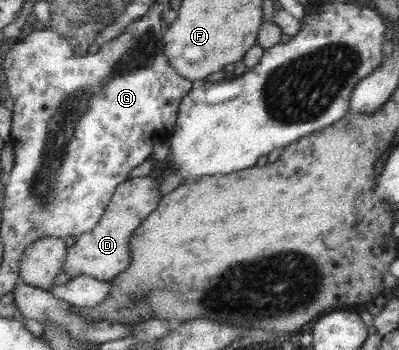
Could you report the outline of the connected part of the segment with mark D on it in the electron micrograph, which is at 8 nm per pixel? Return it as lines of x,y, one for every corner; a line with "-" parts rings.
148,176
130,178
120,184
114,191
101,221
94,226
92,231
75,237
75,242
69,247
69,254
66,255
66,264
63,271
68,278
76,276
92,276
100,282
109,282
130,262
130,238
134,230
141,226
141,223
158,207
161,202
161,195
158,187
161,184

